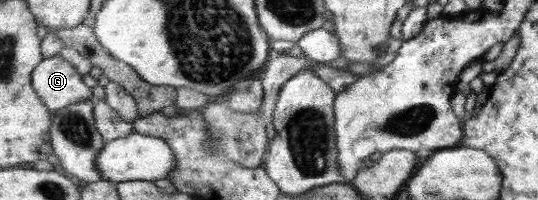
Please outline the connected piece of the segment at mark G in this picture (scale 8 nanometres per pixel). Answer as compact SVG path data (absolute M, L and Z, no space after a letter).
M59 54L43 58L32 71L31 83L36 94L52 113L77 103L93 101L93 89L82 81L81 75L73 64Z

